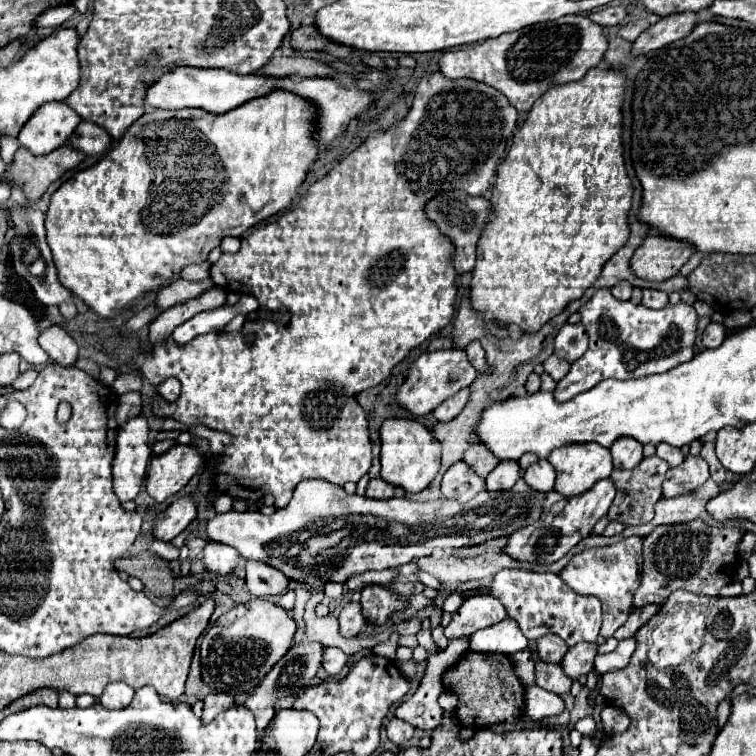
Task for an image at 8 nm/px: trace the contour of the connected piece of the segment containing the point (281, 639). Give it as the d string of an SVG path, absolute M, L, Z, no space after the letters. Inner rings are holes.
M250 599L236 605L228 613L220 615L218 621L208 627L202 637L202 677L218 693L252 693L266 673L284 657L292 647L296 633L296 621L276 603L266 599Z

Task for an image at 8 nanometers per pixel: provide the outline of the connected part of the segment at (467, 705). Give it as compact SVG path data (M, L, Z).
M466 651L462 659L442 673L442 685L458 697L456 719L462 727L490 727L496 723L514 721L526 709L524 685L516 675L516 669L504 653L474 653Z

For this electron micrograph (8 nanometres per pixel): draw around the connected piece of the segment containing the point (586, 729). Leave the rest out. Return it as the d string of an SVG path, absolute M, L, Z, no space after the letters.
M584 717L584 719L580 719L580 721L576 723L574 729L580 731L582 735L586 735L586 737L592 737L592 735L596 733L596 723L594 723L592 717Z

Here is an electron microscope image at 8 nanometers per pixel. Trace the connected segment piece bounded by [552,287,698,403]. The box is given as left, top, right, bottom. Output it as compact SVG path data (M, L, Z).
M602 287L596 289L596 293L592 295L592 299L588 303L582 305L580 309L580 323L586 329L590 343L588 343L588 351L572 363L568 375L558 381L556 389L552 391L554 399L558 403L566 403L572 397L576 397L582 391L592 389L598 381L602 379L638 379L638 377L648 377L648 375L656 375L656 373L666 373L672 367L686 363L694 357L694 341L696 341L696 311L692 305L680 301L676 305L668 303L664 309L648 309L642 303L632 303L632 301L620 301L616 299L610 289Z

